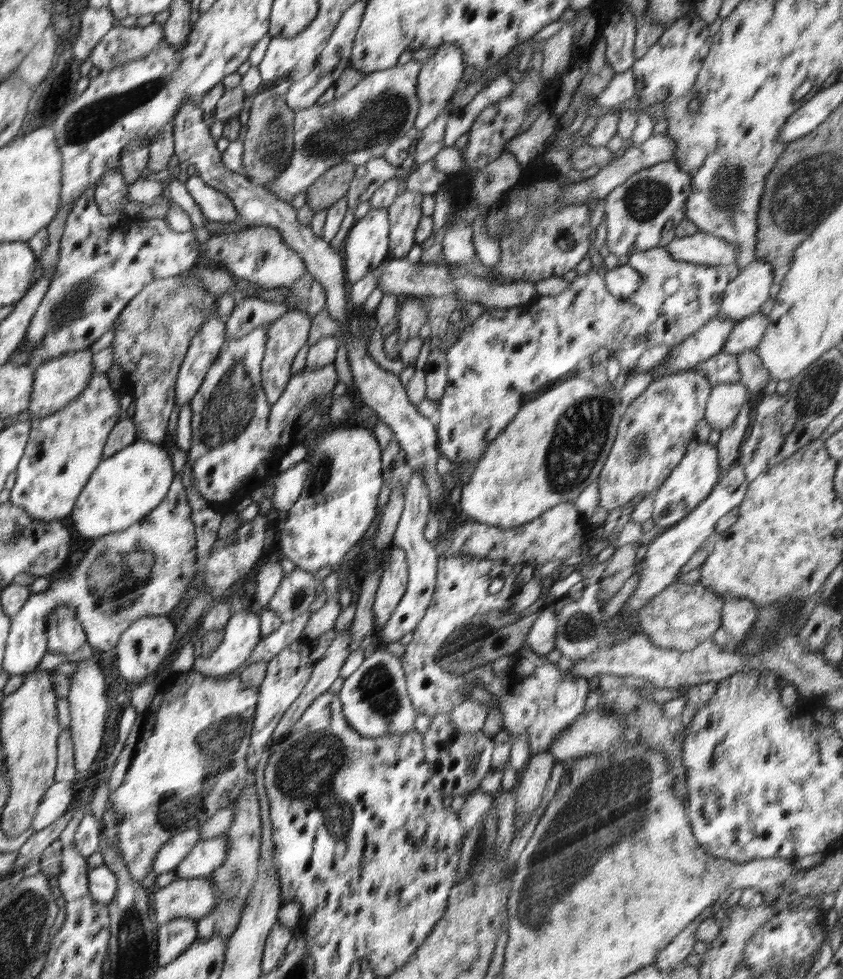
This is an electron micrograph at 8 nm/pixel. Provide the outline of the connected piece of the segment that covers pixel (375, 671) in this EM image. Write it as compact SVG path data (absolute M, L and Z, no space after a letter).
M378 643L374 654L364 659L360 667L344 679L342 689L337 695L344 719L358 734L376 738L387 732L404 734L415 730L417 713L412 708L401 659L387 652L382 644Z

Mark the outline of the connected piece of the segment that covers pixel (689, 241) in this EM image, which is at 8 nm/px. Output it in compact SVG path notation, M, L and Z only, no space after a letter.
M701 231L690 237L667 241L663 246L674 260L712 266L734 264L738 250L736 245Z

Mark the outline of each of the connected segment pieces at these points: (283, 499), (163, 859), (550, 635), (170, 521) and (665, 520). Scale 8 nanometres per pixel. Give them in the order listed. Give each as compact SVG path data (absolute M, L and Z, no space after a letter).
M304 459L292 468L275 475L273 478L274 493L271 498L272 512L287 512L289 508L292 508L303 489L309 468L310 463Z
M199 825L185 830L176 836L170 837L167 843L164 843L158 854L156 854L155 863L153 865L154 874L162 874L170 872L186 859L188 852L198 844L200 839Z
M551 605L538 613L538 617L532 623L524 640L528 650L532 650L534 654L542 654L542 656L548 655L550 651L555 650L554 638L558 626L556 616L557 614Z
M181 473L176 474L166 498L151 510L150 514L127 529L98 537L92 548L86 552L84 560L72 572L64 572L62 577L52 582L45 592L32 593L27 598L22 609L12 618L6 661L3 664L4 671L10 676L16 674L22 676L38 666L46 653L50 652L49 621L59 609L75 610L75 619L87 633L87 643L100 651L113 649L119 643L122 634L141 618L168 616L172 612L185 596L194 578L198 560L195 526L191 519L192 511L181 477Z
M708 442L694 443L654 492L651 517L655 525L665 529L680 522L712 492L721 477L716 447Z

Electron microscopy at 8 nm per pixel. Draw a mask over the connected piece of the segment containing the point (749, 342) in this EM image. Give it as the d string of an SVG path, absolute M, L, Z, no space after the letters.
M758 311L746 318L739 319L730 333L723 349L727 353L740 354L745 350L757 350L768 324L768 317Z

